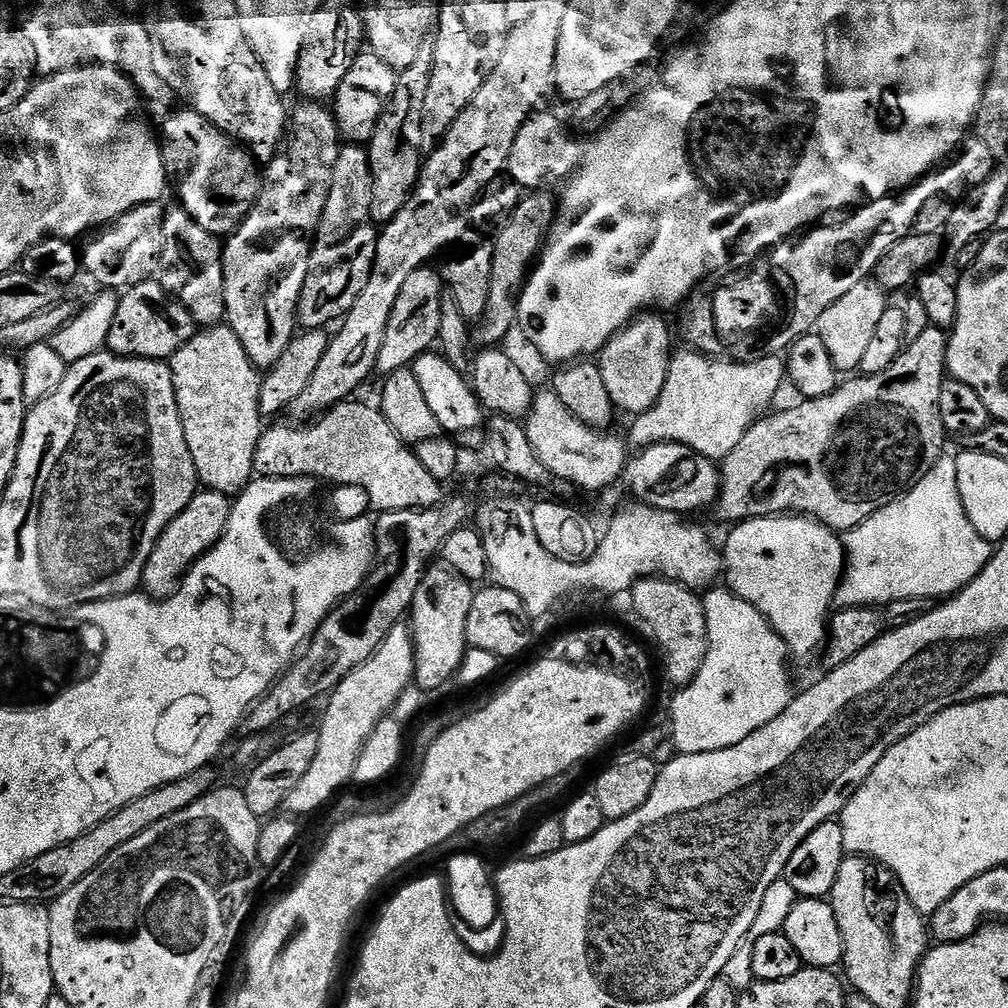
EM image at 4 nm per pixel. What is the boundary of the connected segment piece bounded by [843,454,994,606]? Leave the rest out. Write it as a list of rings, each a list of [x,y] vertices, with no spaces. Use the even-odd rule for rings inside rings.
[[[945,454],[905,496],[878,510],[866,522],[843,537],[846,549],[846,576],[852,585],[848,592],[856,606],[887,606],[893,600],[924,600],[928,596],[955,594],[980,573],[994,555],[993,545],[966,518],[958,494],[956,456]]]

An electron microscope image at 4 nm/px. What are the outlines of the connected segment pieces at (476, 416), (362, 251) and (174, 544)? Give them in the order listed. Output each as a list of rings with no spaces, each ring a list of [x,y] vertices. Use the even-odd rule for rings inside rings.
[[[425,354],[411,365],[413,374],[418,378],[418,386],[422,386],[422,394],[426,394],[426,402],[430,410],[434,410],[434,418],[442,426],[461,449],[481,447],[482,429],[486,424],[486,416],[480,407],[480,400],[472,390],[469,381],[440,354]]]
[[[365,226],[354,229],[350,236],[338,242],[338,246],[319,247],[313,251],[313,269],[308,273],[296,304],[296,318],[301,329],[327,329],[327,324],[335,325],[348,313],[350,306],[358,302],[358,294],[366,290],[366,282],[370,282],[370,274],[374,270],[379,237],[380,232],[375,227]]]
[[[207,490],[197,491],[196,496],[190,498],[186,510],[182,510],[182,514],[178,514],[178,518],[174,518],[170,526],[166,526],[166,530],[162,530],[146,562],[142,581],[143,591],[153,600],[167,600],[173,596],[192,565],[210,549],[215,548],[216,543],[223,538],[230,522],[232,506],[233,501],[226,494]]]

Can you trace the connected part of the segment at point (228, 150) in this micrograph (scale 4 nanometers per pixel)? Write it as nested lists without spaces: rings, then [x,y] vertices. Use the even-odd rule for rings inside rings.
[[[194,110],[176,112],[164,124],[162,151],[164,169],[171,183],[176,184],[179,203],[210,234],[227,238],[239,228],[240,223],[260,197],[262,176],[256,173],[257,161],[239,143],[219,132],[205,116]]]

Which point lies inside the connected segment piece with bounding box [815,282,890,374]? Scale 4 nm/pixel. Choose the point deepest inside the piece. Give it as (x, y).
(846, 329)

